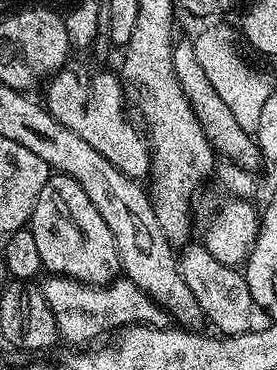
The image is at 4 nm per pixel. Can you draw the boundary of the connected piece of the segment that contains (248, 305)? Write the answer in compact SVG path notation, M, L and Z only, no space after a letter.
M190 246L181 248L177 256L178 268L184 277L184 285L188 285L192 293L196 293L196 301L200 301L200 309L206 315L207 324L211 328L219 327L222 330L219 332L226 337L255 330L259 326L260 308L252 299L252 289L248 289L245 274L239 268L229 267L216 261L216 257L208 253L206 246Z

